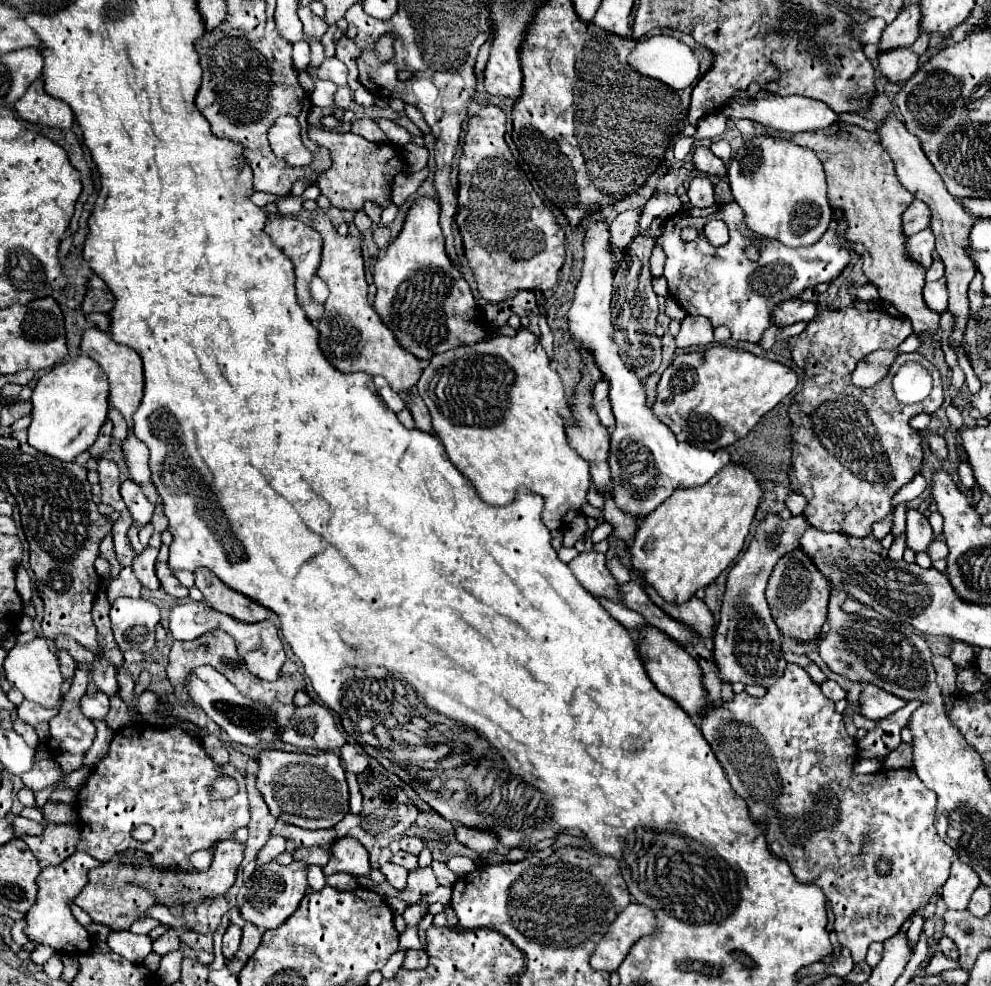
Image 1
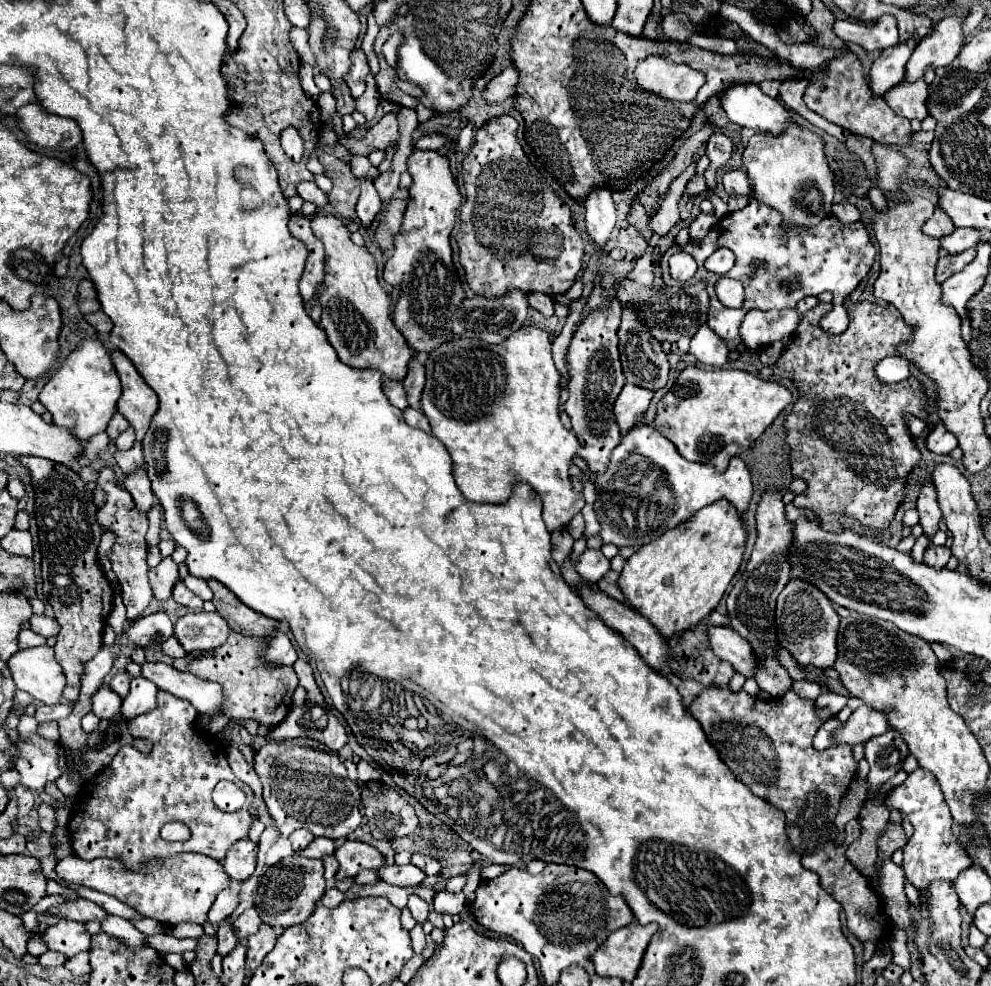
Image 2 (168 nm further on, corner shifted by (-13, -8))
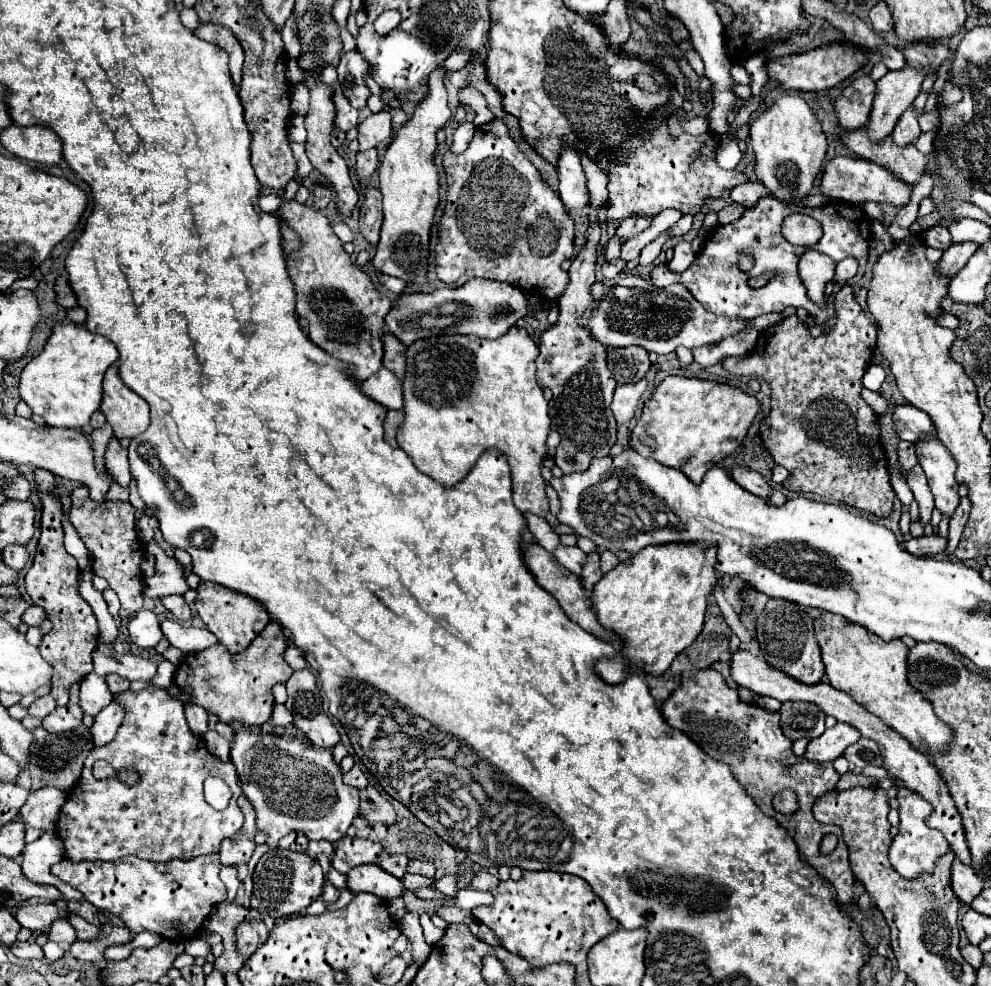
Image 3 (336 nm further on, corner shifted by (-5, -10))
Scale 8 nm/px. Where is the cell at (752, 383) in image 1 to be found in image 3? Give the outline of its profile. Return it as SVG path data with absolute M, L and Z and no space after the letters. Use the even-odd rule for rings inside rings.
M668 375L644 403L642 417L630 435L630 447L662 465L680 469L698 485L710 467L718 465L742 445L760 409L758 399L738 387L718 381Z

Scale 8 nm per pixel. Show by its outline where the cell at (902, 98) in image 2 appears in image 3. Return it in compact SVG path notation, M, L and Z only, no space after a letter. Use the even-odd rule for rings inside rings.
M908 107L902 117L898 119L894 131L892 131L892 139L898 145L910 145L916 137L920 135L920 125L918 125L918 117L914 113L914 107Z

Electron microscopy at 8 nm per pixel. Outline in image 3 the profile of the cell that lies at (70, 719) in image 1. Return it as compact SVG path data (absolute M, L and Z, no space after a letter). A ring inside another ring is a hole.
M74 683L70 687L70 701L66 707L58 707L52 711L52 715L48 715L46 719L42 719L42 727L48 729L50 733L64 733L64 731L72 731L74 727L82 725L82 709L78 703L78 683Z

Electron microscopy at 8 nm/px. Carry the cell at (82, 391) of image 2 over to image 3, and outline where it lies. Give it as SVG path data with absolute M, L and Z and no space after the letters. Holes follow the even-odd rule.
M58 323L44 347L20 375L20 395L46 425L82 429L102 403L102 379L106 369L118 359L116 347L102 335L90 333L84 325Z

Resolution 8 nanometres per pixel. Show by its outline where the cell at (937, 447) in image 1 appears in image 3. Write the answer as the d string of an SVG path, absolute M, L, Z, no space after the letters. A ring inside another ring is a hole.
M912 405L894 407L894 425L902 441L918 443L918 439L936 439L936 427L930 415Z

